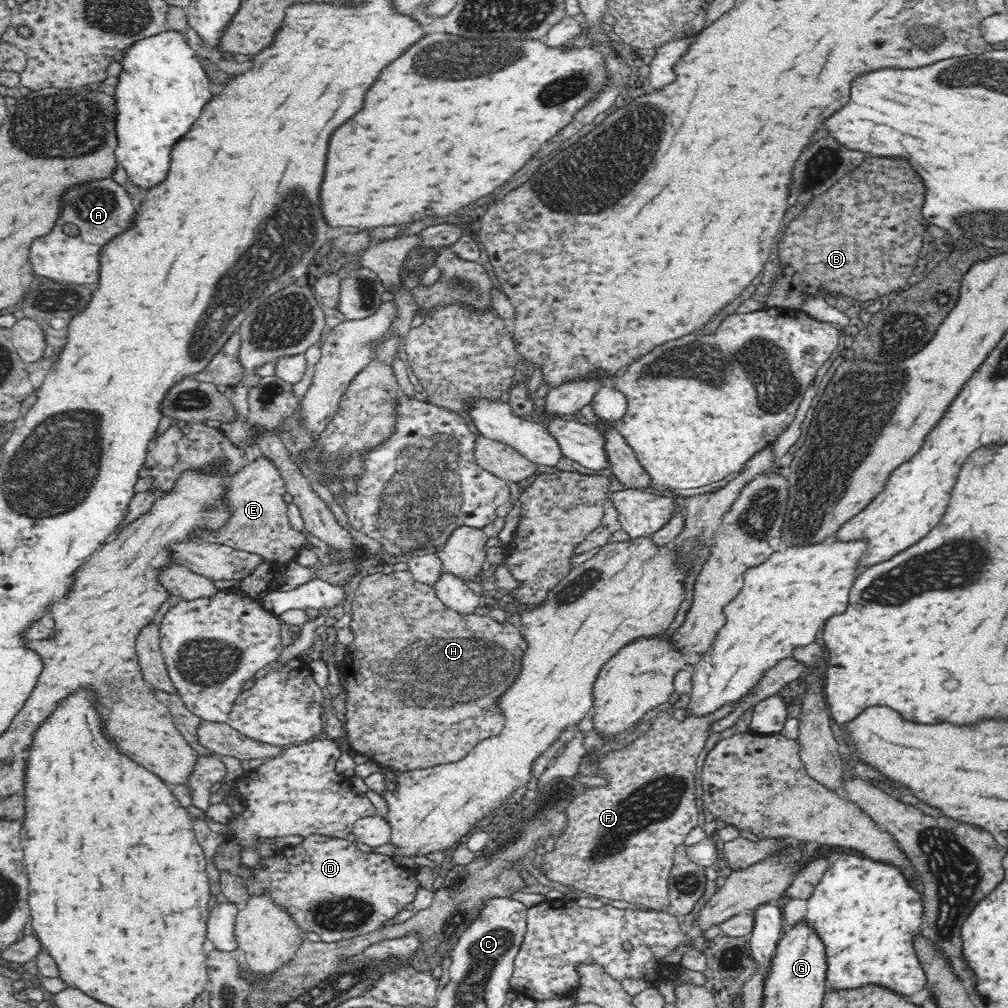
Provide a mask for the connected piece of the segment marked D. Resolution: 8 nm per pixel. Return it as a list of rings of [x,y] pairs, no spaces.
[[[334,835],[305,836],[302,844],[286,846],[277,850],[273,856],[260,857],[258,866],[247,866],[247,869],[249,875],[244,878],[244,886],[249,898],[267,894],[272,904],[289,914],[302,935],[314,932],[326,943],[340,942],[382,928],[384,922],[392,920],[408,903],[413,902],[420,888],[416,870],[394,864],[393,856],[362,852],[354,842]]]

